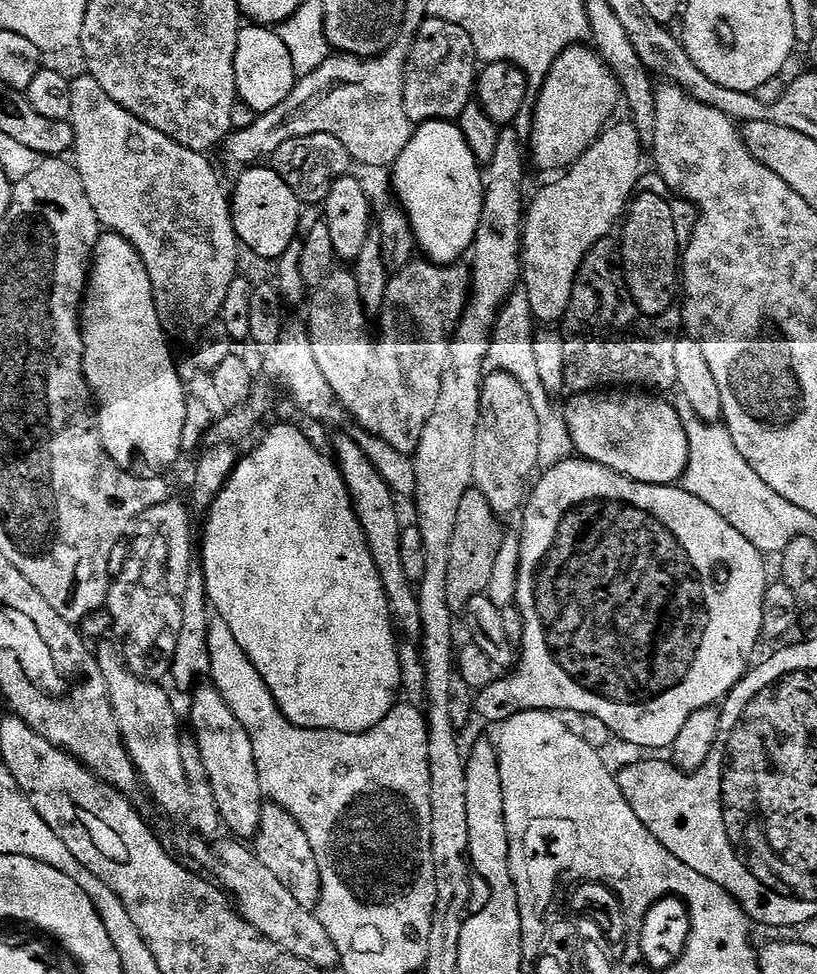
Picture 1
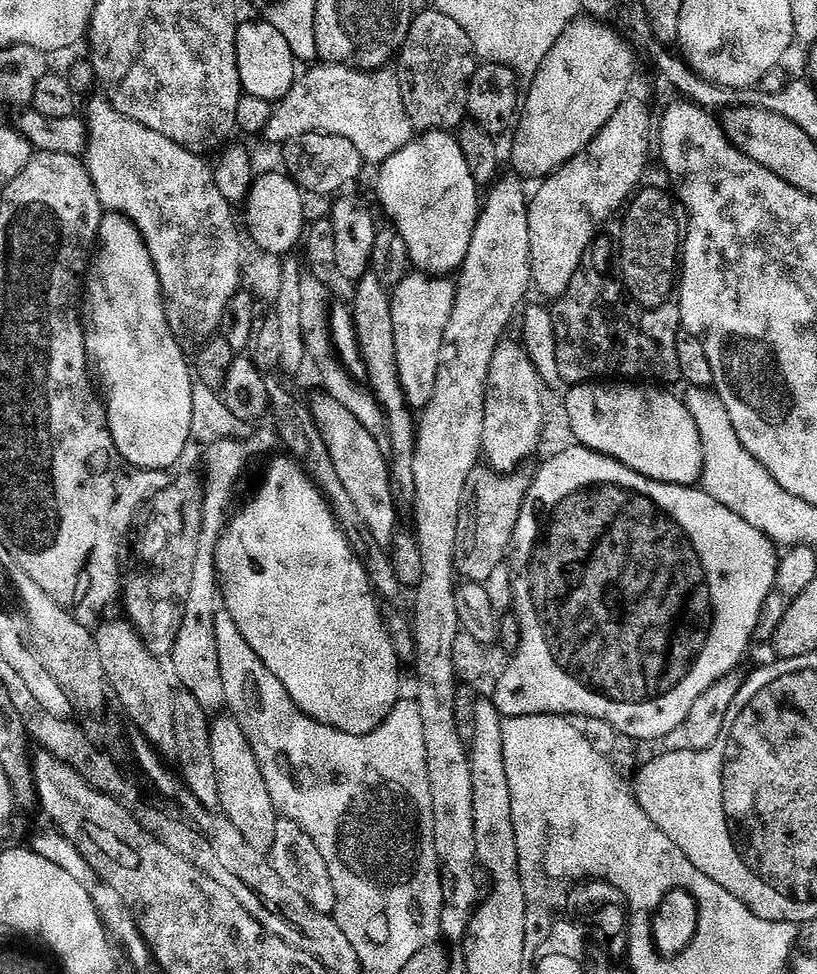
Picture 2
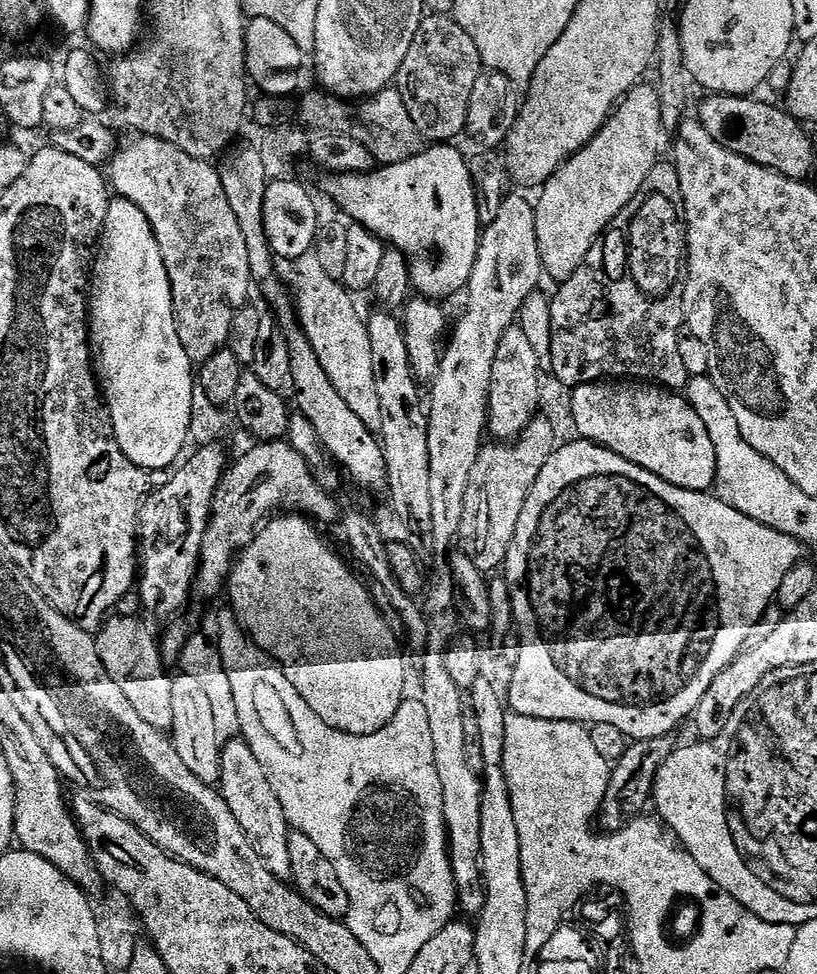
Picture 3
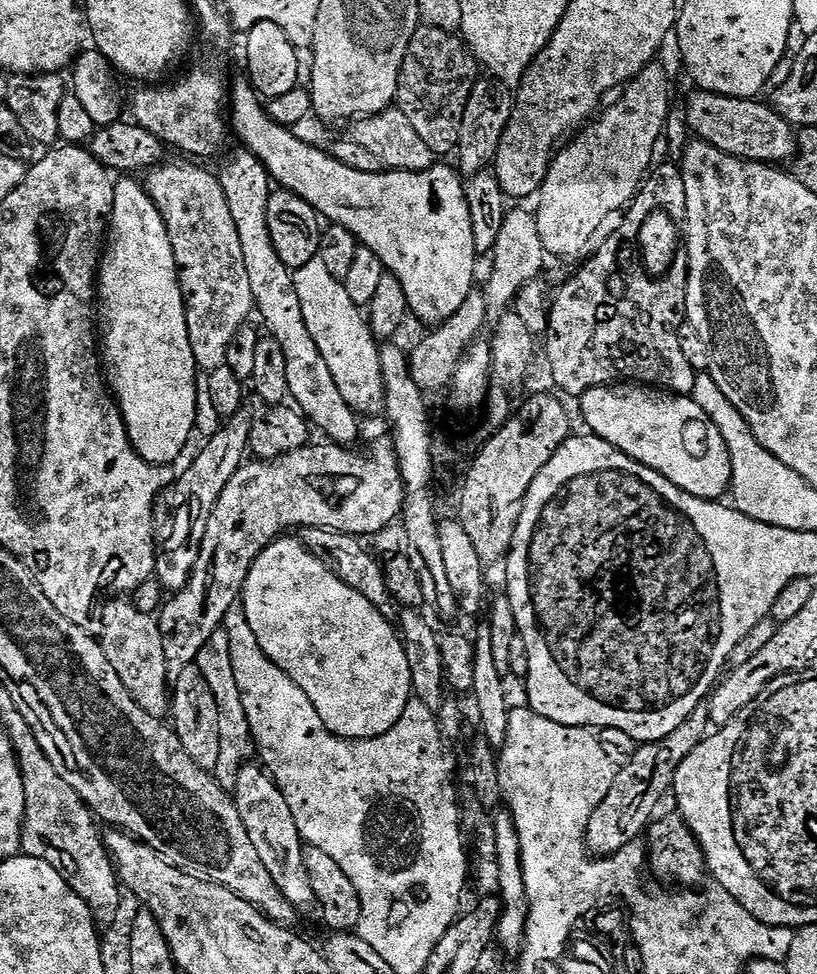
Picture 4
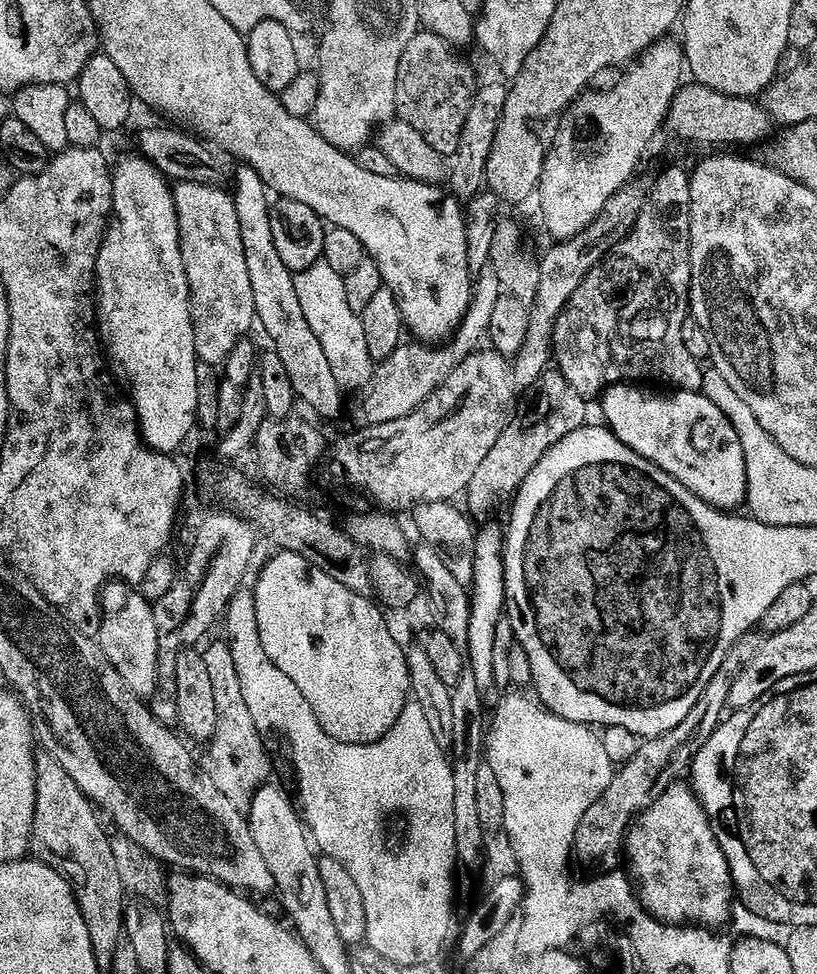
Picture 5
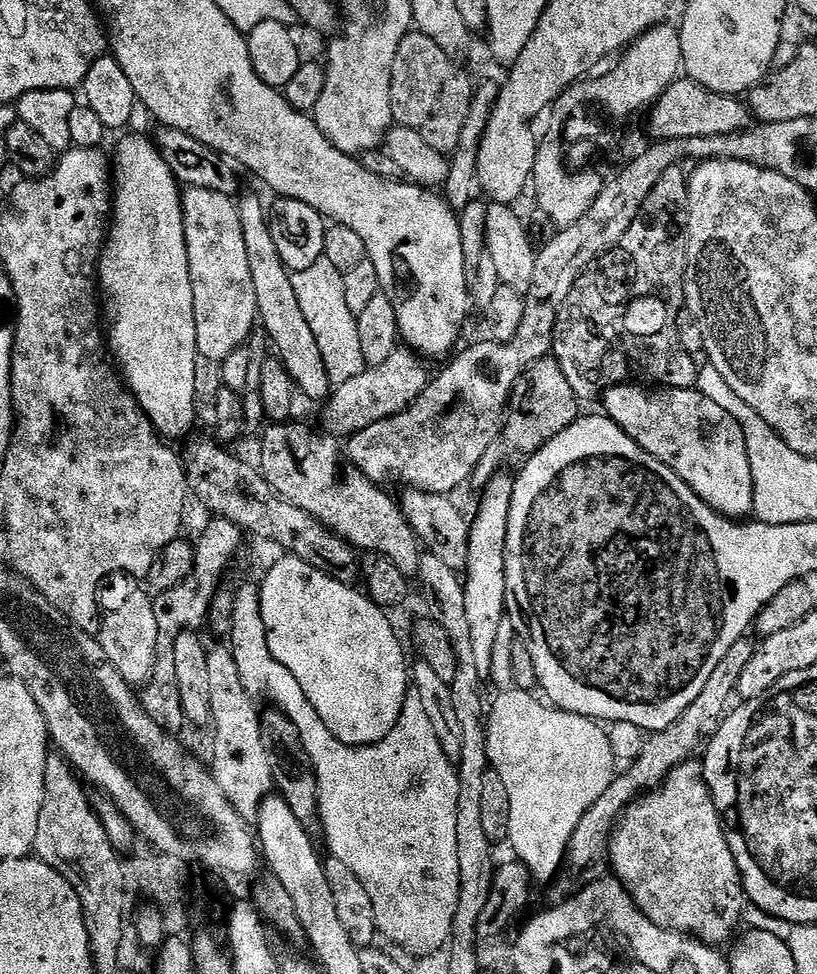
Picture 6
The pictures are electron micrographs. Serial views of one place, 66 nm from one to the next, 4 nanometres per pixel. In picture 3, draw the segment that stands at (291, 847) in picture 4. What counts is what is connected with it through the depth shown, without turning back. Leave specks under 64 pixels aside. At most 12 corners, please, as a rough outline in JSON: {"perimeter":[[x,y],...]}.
{"perimeter":[[248,743],[220,753],[218,791],[261,860],[287,869],[290,825]]}

